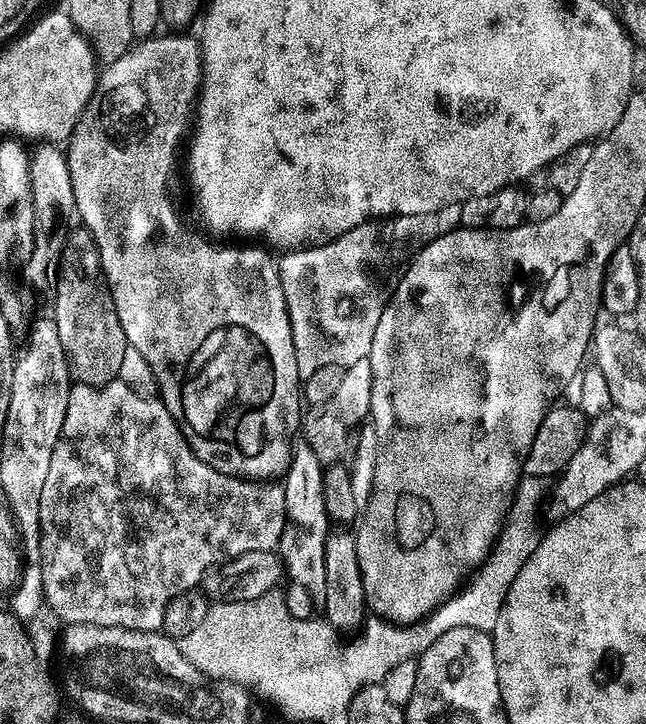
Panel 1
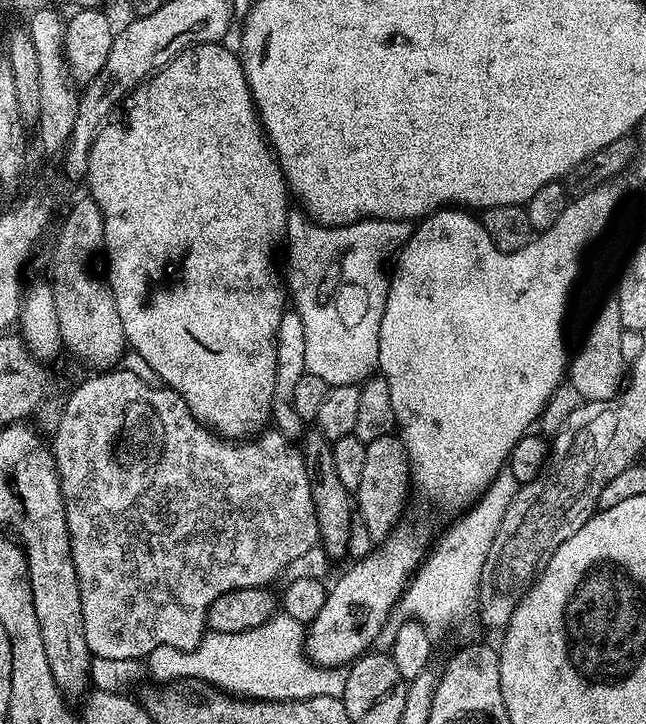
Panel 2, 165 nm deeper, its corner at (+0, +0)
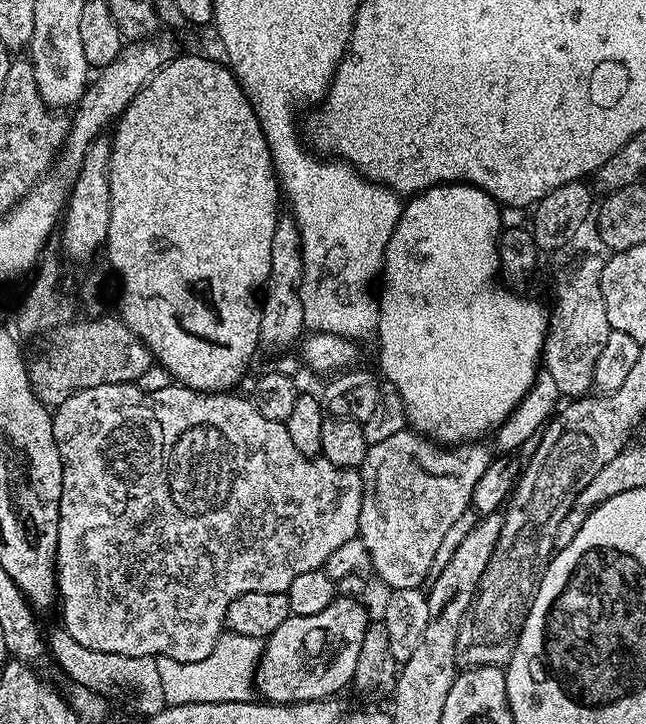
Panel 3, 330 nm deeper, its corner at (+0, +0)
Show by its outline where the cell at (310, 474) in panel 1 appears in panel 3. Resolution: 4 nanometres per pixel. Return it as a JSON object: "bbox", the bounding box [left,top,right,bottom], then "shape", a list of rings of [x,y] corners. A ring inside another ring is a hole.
{"bbox":[260,215,305,352],"shape":[[[281,215],[276,223],[272,249],[270,250],[270,274],[262,292],[260,306],[260,348],[268,352],[280,352],[305,335],[300,279],[304,273],[304,247],[300,231],[291,215]]]}

